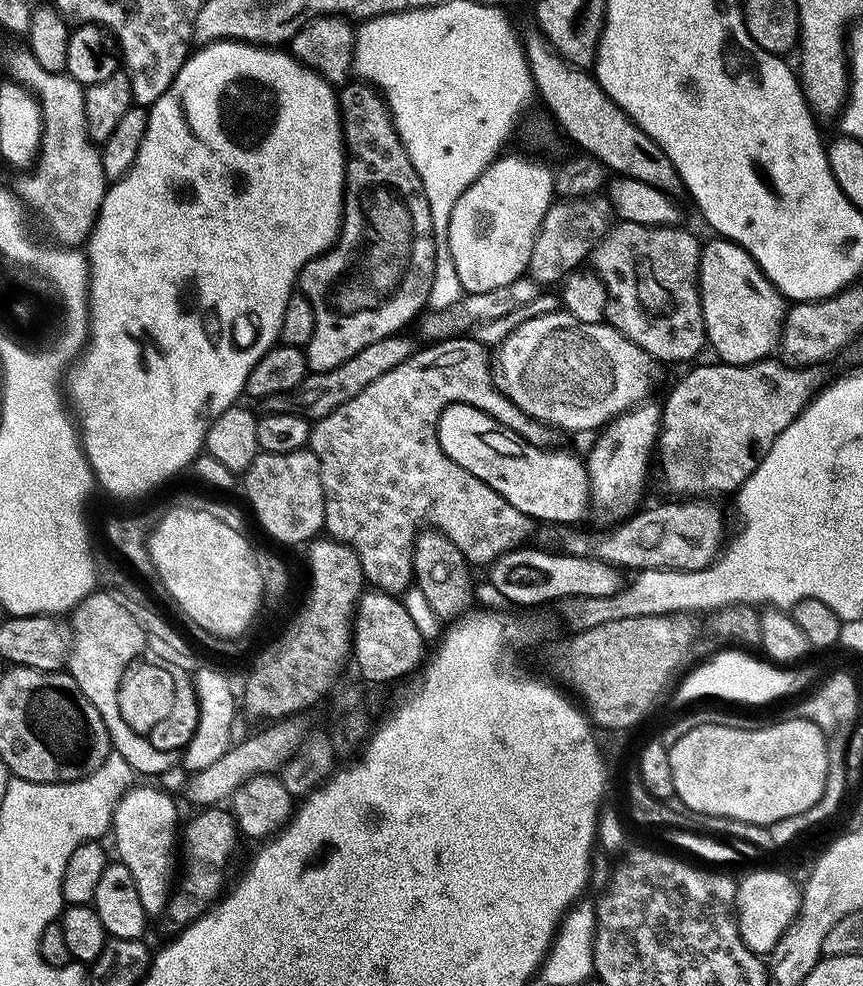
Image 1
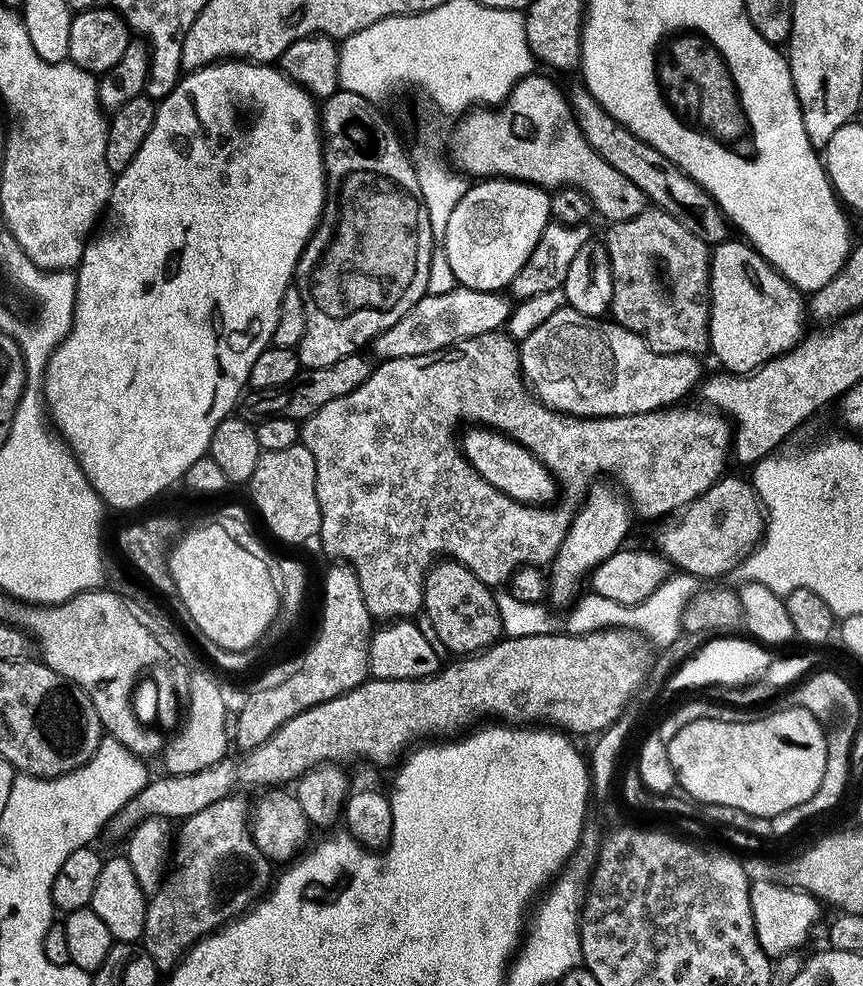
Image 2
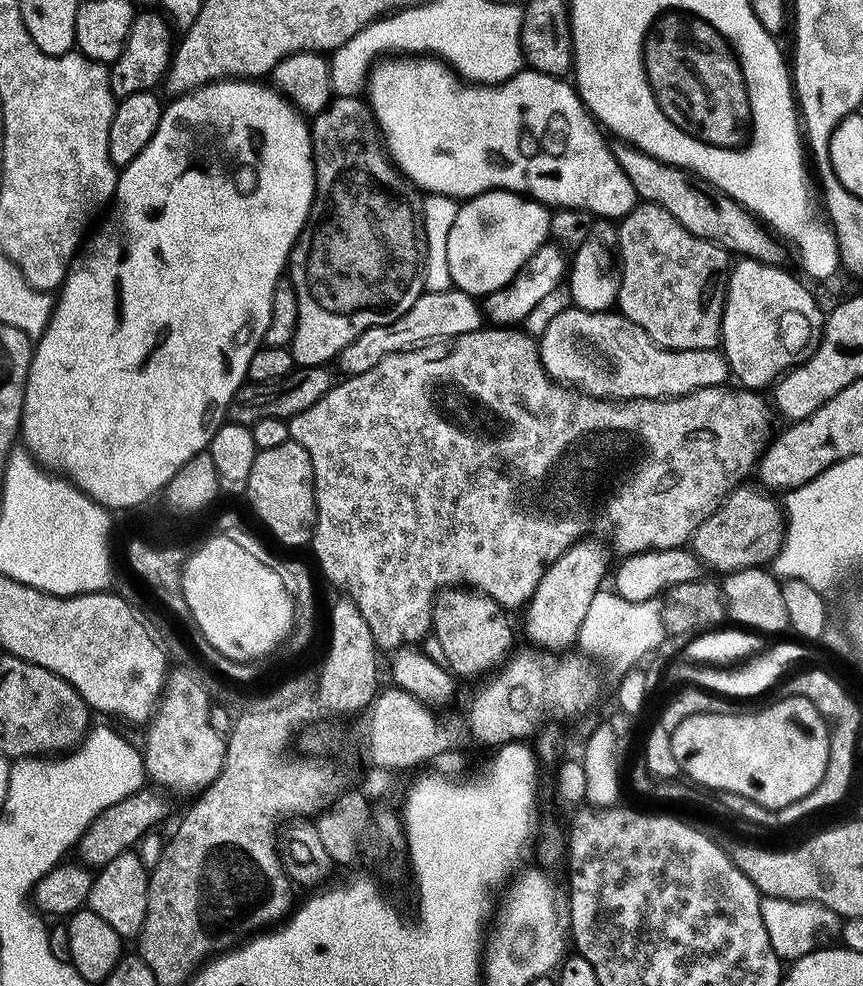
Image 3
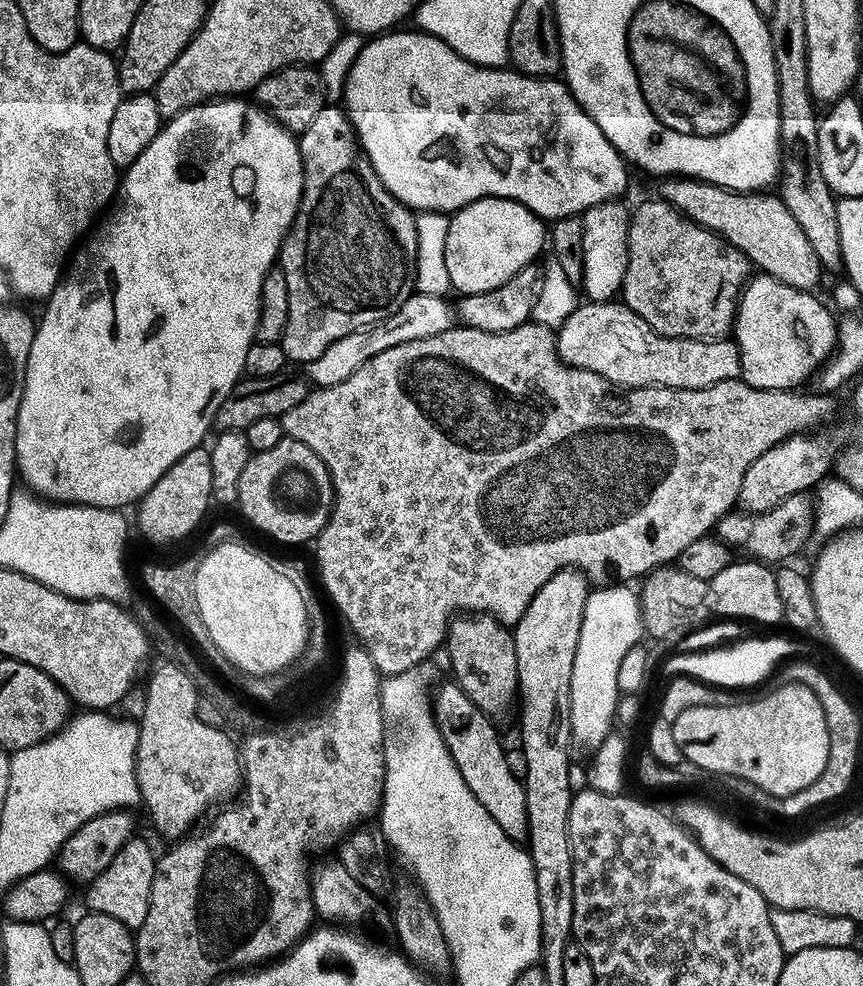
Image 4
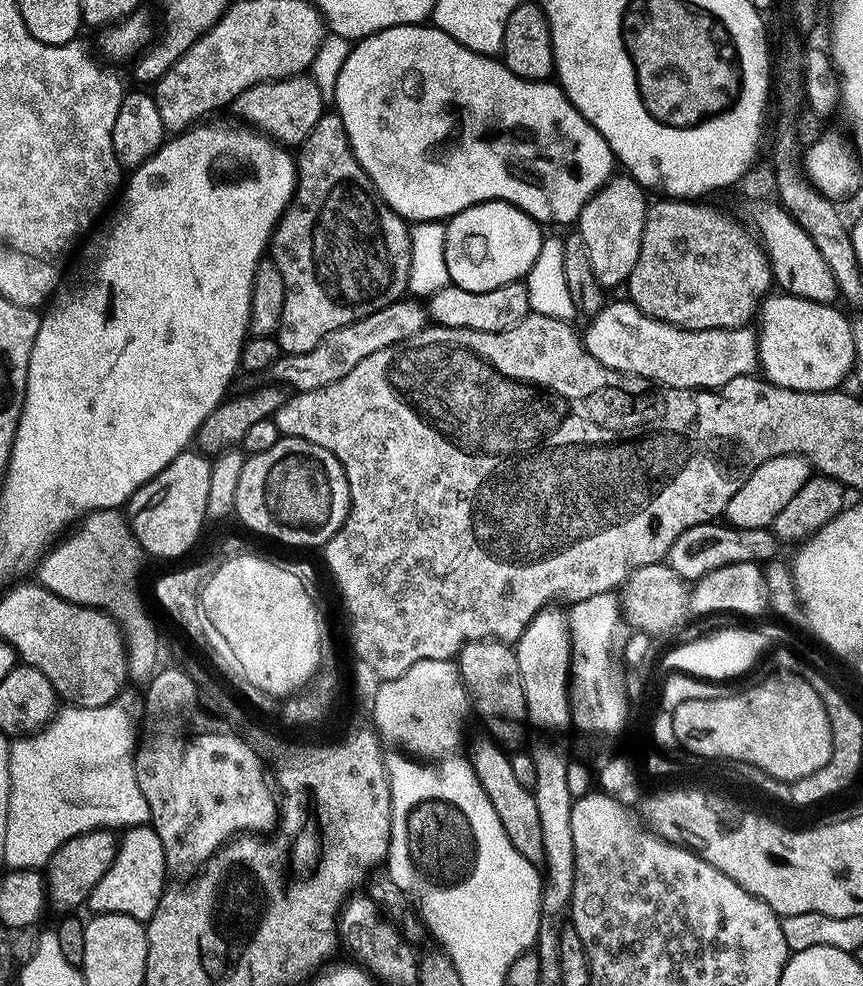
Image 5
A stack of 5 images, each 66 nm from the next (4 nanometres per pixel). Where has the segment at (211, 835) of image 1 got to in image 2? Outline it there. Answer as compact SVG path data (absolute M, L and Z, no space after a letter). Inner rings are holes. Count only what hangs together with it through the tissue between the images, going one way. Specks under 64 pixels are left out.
M240 794L223 797L206 810L188 817L179 825L180 833L174 836L174 851L170 867L156 892L151 893L146 910L146 926L142 945L160 970L171 970L184 959L193 944L204 939L217 928L223 928L238 914L243 914L269 891L274 880L273 865L252 841L250 804Z

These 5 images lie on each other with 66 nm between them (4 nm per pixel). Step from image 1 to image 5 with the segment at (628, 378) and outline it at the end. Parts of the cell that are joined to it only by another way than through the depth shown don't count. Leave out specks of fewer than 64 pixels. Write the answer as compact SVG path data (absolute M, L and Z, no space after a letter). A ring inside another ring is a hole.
M621 298L605 303L601 312L596 313L587 321L588 329L583 329L582 339L584 349L602 366L610 366L610 370L619 370L634 376L641 376L643 380L651 380L661 386L670 388L721 388L730 378L747 376L755 373L758 368L756 355L757 333L751 332L751 327L715 328L714 330L686 330L661 320L647 316L638 310L635 304Z

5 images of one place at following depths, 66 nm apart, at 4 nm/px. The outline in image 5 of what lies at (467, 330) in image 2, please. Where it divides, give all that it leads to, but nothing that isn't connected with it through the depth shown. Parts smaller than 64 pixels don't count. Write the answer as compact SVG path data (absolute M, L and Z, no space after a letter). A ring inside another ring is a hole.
M401 298L395 304L386 306L358 322L350 322L350 326L342 326L314 350L308 350L306 354L294 354L293 356L284 354L270 373L271 379L276 380L277 385L288 390L305 392L306 390L318 390L318 386L330 386L330 382L338 382L338 378L346 378L362 358L367 358L369 354L375 354L378 350L386 350L386 346L394 346L414 334L418 334L429 323L430 317L425 305L416 298Z

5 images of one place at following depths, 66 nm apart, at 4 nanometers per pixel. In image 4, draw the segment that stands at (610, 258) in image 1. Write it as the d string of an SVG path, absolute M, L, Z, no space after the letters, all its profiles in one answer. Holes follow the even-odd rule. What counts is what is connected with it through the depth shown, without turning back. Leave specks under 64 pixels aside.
M644 200L630 213L623 303L660 336L683 340L718 340L727 337L733 331L741 292L754 272L754 266L746 254L742 254L742 250L735 248L729 240L723 240L718 234L683 216L665 200Z

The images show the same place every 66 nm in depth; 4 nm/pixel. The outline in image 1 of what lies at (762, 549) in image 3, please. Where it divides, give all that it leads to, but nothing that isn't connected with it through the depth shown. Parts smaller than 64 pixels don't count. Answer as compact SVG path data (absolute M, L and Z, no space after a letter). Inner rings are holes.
M706 498L680 500L652 508L642 508L621 521L613 533L600 540L588 537L578 528L568 528L560 538L561 551L568 555L595 554L600 560L617 568L665 568L668 571L693 572L704 569L716 559L723 545L724 518L716 502Z

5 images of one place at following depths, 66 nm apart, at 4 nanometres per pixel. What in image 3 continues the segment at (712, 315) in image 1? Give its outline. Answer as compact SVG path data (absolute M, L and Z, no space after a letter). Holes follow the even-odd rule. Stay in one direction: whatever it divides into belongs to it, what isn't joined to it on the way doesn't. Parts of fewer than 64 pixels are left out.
M741 257L731 265L725 287L720 346L731 375L738 378L737 383L743 388L767 389L789 368L803 364L820 343L825 313L820 312L811 290L803 284L805 281L799 275L791 276L786 269L748 257Z

